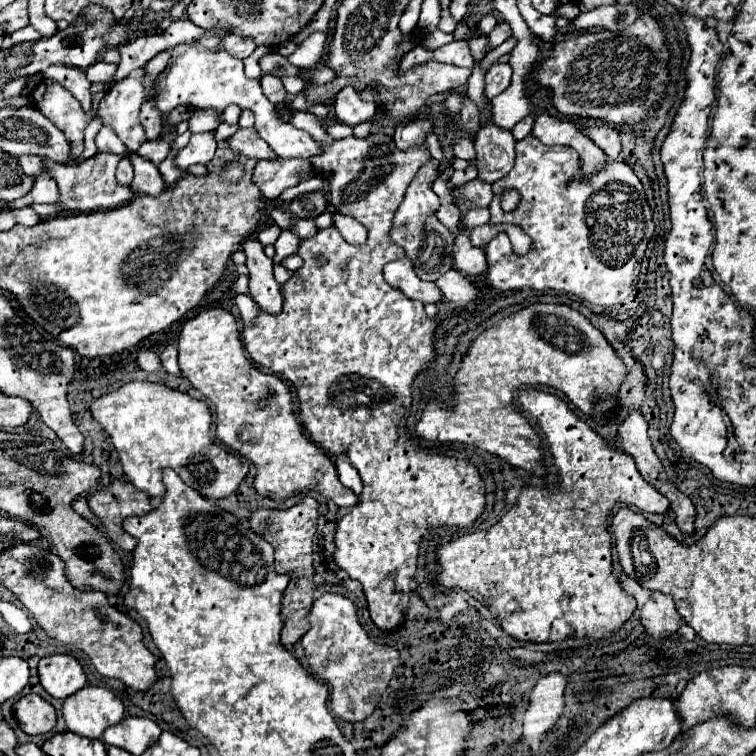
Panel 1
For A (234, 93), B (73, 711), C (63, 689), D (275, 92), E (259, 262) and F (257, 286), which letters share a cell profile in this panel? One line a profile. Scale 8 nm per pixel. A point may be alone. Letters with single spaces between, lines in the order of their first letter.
A
B
C
D
E F

